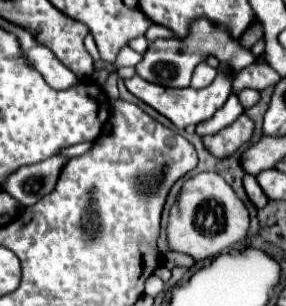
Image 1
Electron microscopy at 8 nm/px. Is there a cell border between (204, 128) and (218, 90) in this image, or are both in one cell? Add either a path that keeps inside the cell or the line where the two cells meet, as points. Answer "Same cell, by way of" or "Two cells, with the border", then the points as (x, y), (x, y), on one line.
Two cells, with the border (196, 125), (199, 125), (200, 123), (212, 118), (214, 114), (225, 104), (227, 99), (233, 93)

